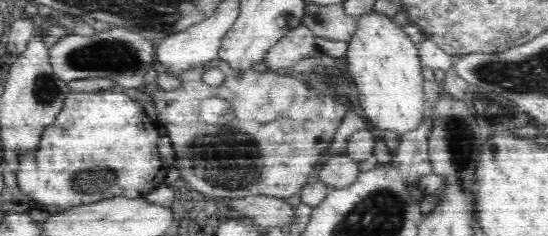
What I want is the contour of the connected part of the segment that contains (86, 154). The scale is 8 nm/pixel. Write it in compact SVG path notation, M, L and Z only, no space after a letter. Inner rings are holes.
M72 91L65 100L64 106L61 108L56 120L43 132L40 148L34 154L19 155L19 169L16 173L18 179L17 189L29 195L32 199L37 199L45 205L55 205L57 207L65 207L65 210L82 205L91 204L102 201L103 199L127 197L127 199L137 199L137 197L145 197L153 187L159 187L161 183L165 183L167 171L165 171L165 163L160 153L157 153L157 141L159 141L159 133L155 129L155 125L149 121L149 117L145 115L145 111L141 109L144 103L135 103L135 100L129 95L121 91Z

